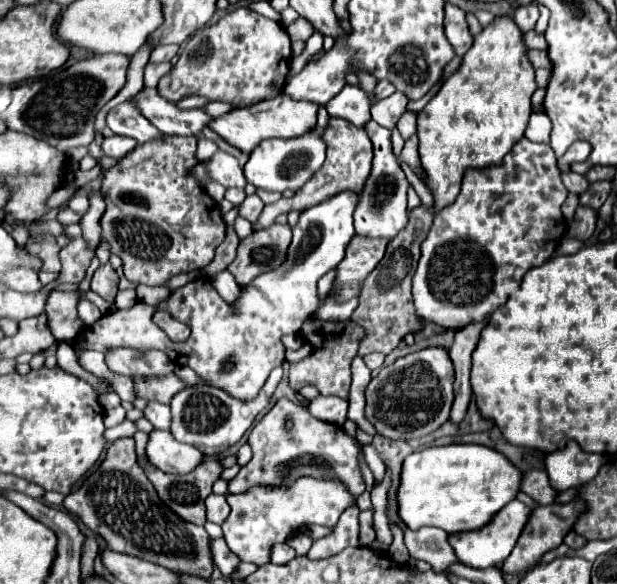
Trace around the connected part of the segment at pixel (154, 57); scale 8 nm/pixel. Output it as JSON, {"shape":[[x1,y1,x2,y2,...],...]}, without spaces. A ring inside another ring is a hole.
{"shape":[[170,44,170,46,156,46,150,54,150,62,170,62,178,52,178,46,176,44]]}

